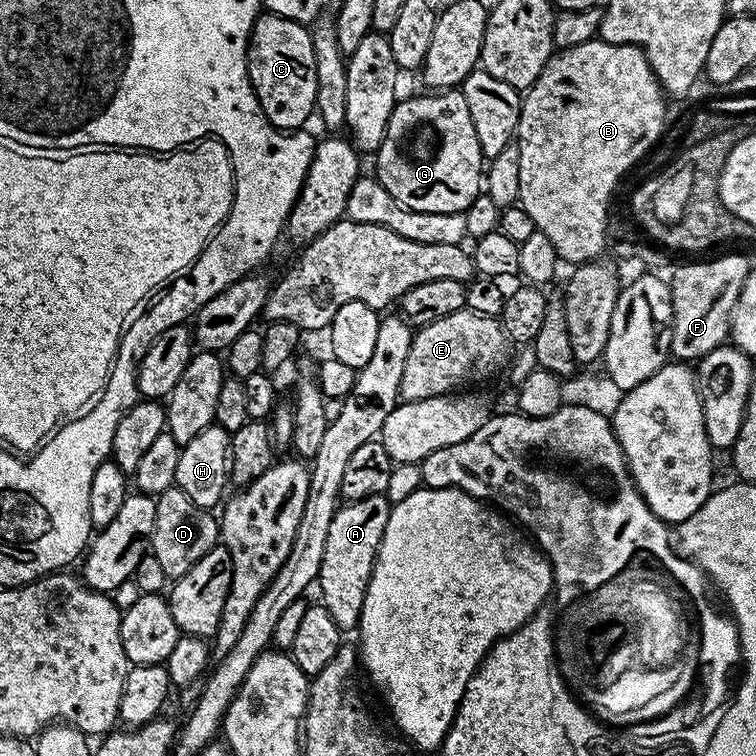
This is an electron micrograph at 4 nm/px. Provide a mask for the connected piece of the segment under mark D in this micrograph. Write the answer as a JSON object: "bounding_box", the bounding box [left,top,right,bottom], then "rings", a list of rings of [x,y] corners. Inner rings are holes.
{"bounding_box":[150,487,220,582],"rings":[[[170,487],[155,497],[155,501],[156,517],[150,552],[158,558],[169,581],[175,582],[187,574],[210,549],[217,547],[220,526],[217,517],[209,509],[199,508],[190,502],[181,488]]]}

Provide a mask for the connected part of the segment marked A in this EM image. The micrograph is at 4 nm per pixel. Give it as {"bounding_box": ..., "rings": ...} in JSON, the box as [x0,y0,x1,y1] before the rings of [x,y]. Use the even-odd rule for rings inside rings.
{"bounding_box":[319,495,392,630],"rings":[[[387,495],[367,496],[341,503],[334,514],[334,522],[330,522],[326,551],[322,553],[319,599],[341,630],[355,629],[359,623],[366,586],[372,577],[372,567],[376,565],[376,551],[380,549],[380,539],[384,537],[391,513],[392,504]]]}

